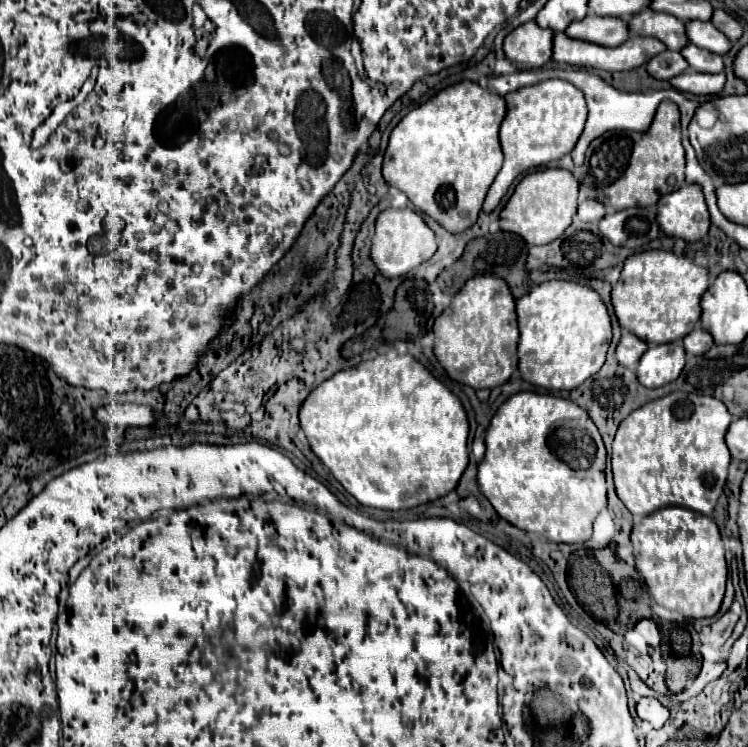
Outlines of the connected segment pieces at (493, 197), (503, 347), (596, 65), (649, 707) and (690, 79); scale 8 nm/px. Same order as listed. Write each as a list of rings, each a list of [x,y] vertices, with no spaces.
[[[546,79],[542,83],[508,93],[504,99],[508,107],[506,119],[500,127],[504,165],[488,189],[488,195],[482,205],[484,213],[492,213],[498,207],[500,199],[506,195],[508,187],[518,175],[526,173],[532,167],[546,165],[550,161],[560,159],[562,155],[568,155],[574,149],[588,117],[586,101],[580,89],[562,79]]]
[[[472,277],[452,305],[434,321],[434,355],[446,369],[450,379],[474,389],[494,389],[504,385],[518,369],[518,321],[516,301],[508,283],[500,277]]]
[[[556,33],[552,51],[554,51],[554,59],[560,61],[560,63],[590,67],[590,69],[604,69],[604,71],[630,71],[630,69],[636,69],[636,67],[644,65],[648,59],[656,57],[664,49],[666,49],[666,45],[662,41],[656,41],[654,37],[630,35],[628,41],[624,41],[622,45],[618,45],[614,49],[610,49],[610,47],[602,47],[602,45],[596,45],[596,43],[590,43],[590,41],[572,39],[566,33]]]
[[[642,697],[636,703],[636,711],[638,711],[638,717],[652,723],[654,729],[660,729],[668,721],[668,715],[670,715],[670,711],[654,697]]]
[[[686,71],[680,77],[670,79],[672,87],[684,93],[692,95],[718,95],[724,85],[726,85],[726,75],[724,73],[698,73],[698,71]]]

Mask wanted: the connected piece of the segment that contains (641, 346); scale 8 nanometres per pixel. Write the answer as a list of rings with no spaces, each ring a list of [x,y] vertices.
[[[624,329],[622,339],[616,347],[616,359],[620,361],[620,365],[624,365],[628,369],[636,369],[640,357],[646,353],[646,349],[648,349],[646,341],[642,341],[640,337],[636,337]]]

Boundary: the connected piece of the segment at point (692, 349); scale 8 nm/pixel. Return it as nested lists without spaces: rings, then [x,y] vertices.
[[[700,325],[684,337],[684,349],[688,355],[704,355],[712,345],[714,345],[712,335],[706,329],[702,329]]]

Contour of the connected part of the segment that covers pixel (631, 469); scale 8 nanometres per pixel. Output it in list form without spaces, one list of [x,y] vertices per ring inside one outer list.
[[[672,393],[630,413],[612,443],[612,473],[620,501],[636,519],[668,505],[712,515],[728,477],[730,451],[724,435],[730,423],[732,415],[722,401],[694,393]]]

